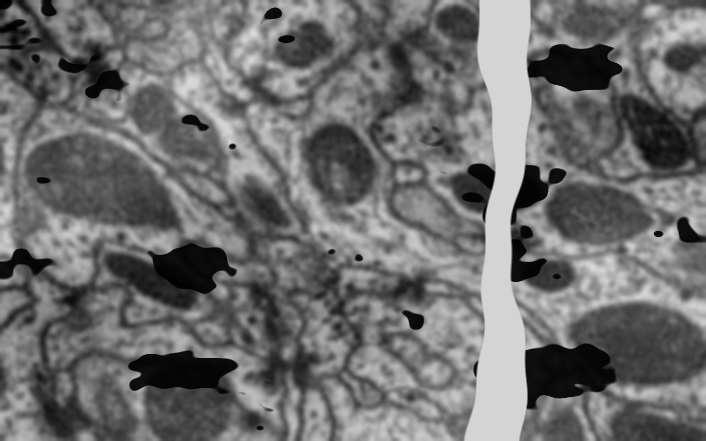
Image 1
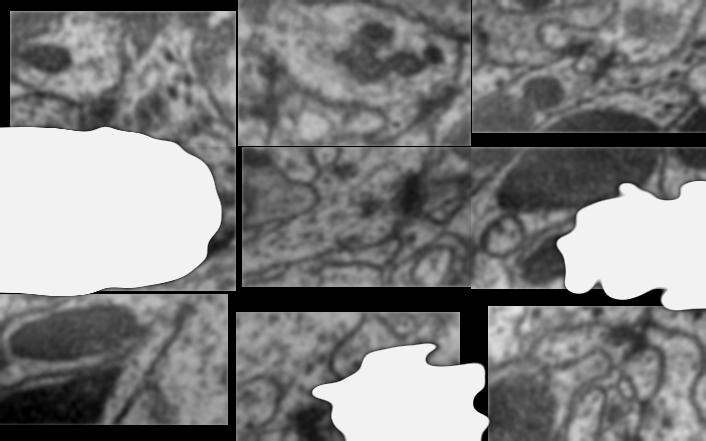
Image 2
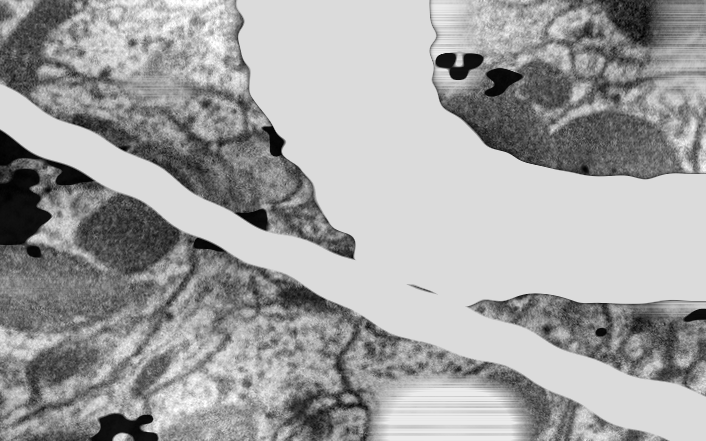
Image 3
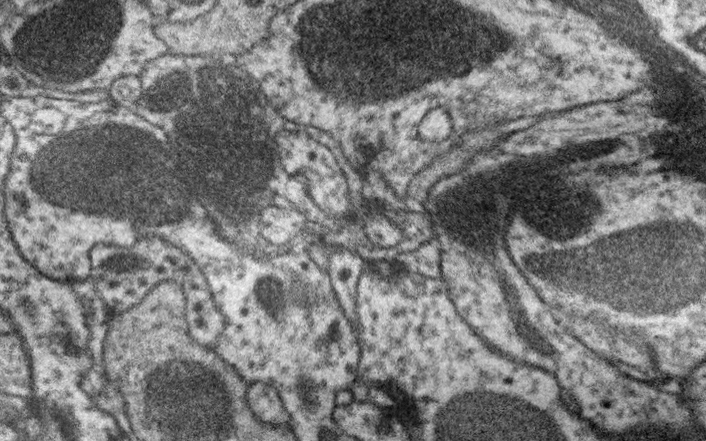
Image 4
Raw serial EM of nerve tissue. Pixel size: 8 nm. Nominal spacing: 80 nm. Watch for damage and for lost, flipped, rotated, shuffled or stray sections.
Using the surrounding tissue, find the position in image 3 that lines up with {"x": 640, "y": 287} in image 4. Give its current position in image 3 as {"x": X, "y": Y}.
{"x": 59, "y": 311}

